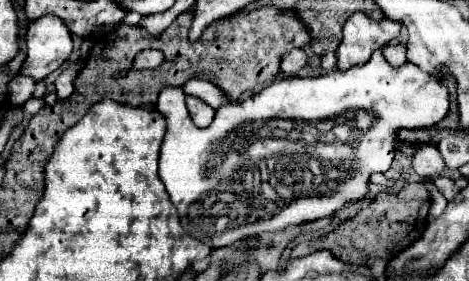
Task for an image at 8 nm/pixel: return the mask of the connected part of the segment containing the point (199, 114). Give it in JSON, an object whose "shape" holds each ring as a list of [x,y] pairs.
{"shape":[[[187,97],[187,109],[197,127],[209,127],[215,117],[215,111],[197,97]]]}

